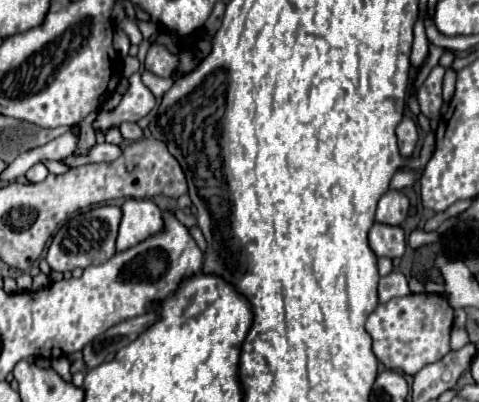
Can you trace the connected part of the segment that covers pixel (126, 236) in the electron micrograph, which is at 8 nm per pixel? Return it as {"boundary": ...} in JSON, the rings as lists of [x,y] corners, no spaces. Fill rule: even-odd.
{"boundary":[[[128,199],[122,205],[122,213],[116,251],[130,249],[164,229],[162,211],[150,199]]]}

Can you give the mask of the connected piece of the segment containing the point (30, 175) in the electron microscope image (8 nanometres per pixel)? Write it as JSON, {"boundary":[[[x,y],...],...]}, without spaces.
{"boundary":[[[34,165],[32,169],[26,171],[26,179],[28,179],[28,183],[40,183],[40,181],[46,179],[46,175],[48,175],[46,165]]]}

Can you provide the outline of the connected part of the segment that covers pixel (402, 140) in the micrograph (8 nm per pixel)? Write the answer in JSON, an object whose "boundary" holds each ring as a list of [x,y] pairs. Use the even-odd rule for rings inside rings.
{"boundary":[[[404,117],[396,129],[396,135],[398,135],[398,147],[400,147],[400,155],[402,157],[410,157],[414,147],[416,147],[416,141],[418,141],[418,129],[416,129],[416,123],[410,119],[410,117]]]}

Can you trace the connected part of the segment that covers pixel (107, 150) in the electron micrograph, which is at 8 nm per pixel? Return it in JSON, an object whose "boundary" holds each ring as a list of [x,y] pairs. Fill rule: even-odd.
{"boundary":[[[100,143],[94,145],[92,151],[88,155],[82,157],[66,157],[64,163],[70,167],[78,167],[78,165],[88,165],[88,163],[100,163],[100,161],[116,161],[122,155],[122,147],[120,145],[112,145],[112,143]]]}

